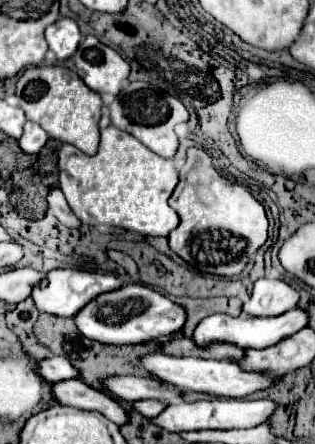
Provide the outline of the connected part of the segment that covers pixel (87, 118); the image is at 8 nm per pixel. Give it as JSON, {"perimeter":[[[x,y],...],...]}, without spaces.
{"perimeter":[[[28,66],[16,84],[16,96],[20,98],[20,108],[26,112],[26,118],[40,124],[52,138],[74,144],[88,156],[96,154],[102,98],[98,92],[92,92],[74,70],[60,66]]]}

